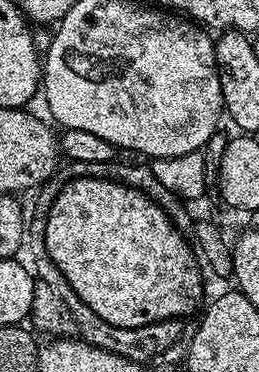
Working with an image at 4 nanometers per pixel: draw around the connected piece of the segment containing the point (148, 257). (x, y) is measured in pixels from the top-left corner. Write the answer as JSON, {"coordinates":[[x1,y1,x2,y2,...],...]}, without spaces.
{"coordinates":[[81,176,78,179,73,179,65,183,59,192,59,196,52,202,51,210,47,218,45,255,50,258,51,262,57,268,58,275,62,276,70,284,72,292,75,292,89,308,96,310,96,314,100,314,100,318,104,318,104,322,108,322,112,326,120,326,121,328,135,328,136,326,148,326,152,322,187,318,186,316,192,315,194,311,197,313,203,307,202,272,198,269,200,260,192,244,192,249,190,249,190,244,186,240,188,240,187,237,179,232,176,225,166,216,165,210,156,201,150,200,139,189,119,184,115,180]]}

